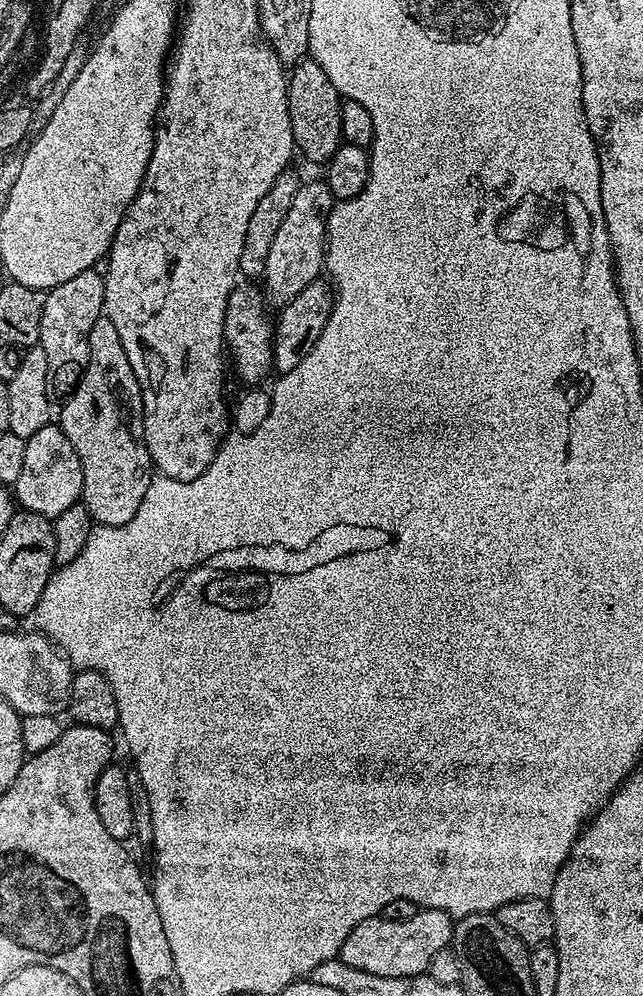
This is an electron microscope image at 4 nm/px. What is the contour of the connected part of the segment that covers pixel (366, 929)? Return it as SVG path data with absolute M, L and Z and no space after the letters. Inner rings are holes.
M425 908L418 910L414 918L406 922L390 922L381 914L371 916L366 922L358 922L346 942L342 942L339 959L354 970L366 970L366 974L378 974L382 978L406 978L427 973L430 958L438 950L449 947L454 940L454 920L442 910Z

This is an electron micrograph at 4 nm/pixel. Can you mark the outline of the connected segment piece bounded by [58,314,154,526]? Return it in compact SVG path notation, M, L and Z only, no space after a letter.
M101 314L90 330L90 354L84 377L72 391L71 396L63 401L58 412L60 429L70 438L70 446L74 446L74 454L78 454L78 462L84 479L84 495L82 503L97 525L122 526L138 514L138 506L142 506L142 498L146 498L146 486L150 486L154 475L154 465L144 437L144 403L140 393L140 383L126 358L126 350L122 346L122 338L118 338L118 330L110 318Z

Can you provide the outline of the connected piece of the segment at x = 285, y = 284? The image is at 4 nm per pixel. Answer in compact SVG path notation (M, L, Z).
M317 178L301 183L294 194L294 202L290 202L290 210L286 210L286 218L282 218L282 226L278 226L278 234L274 234L274 242L270 246L270 254L266 254L266 266L262 277L262 292L269 305L283 306L294 302L306 286L321 279L324 272L324 249L328 243L328 216L332 212L334 197L323 179Z

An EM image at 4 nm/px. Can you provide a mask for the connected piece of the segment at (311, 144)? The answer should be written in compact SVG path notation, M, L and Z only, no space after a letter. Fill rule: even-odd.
M305 58L291 69L288 76L288 105L290 106L290 130L294 134L296 152L304 155L312 164L327 165L329 158L341 146L342 118L340 91L326 78L326 70L318 62Z

